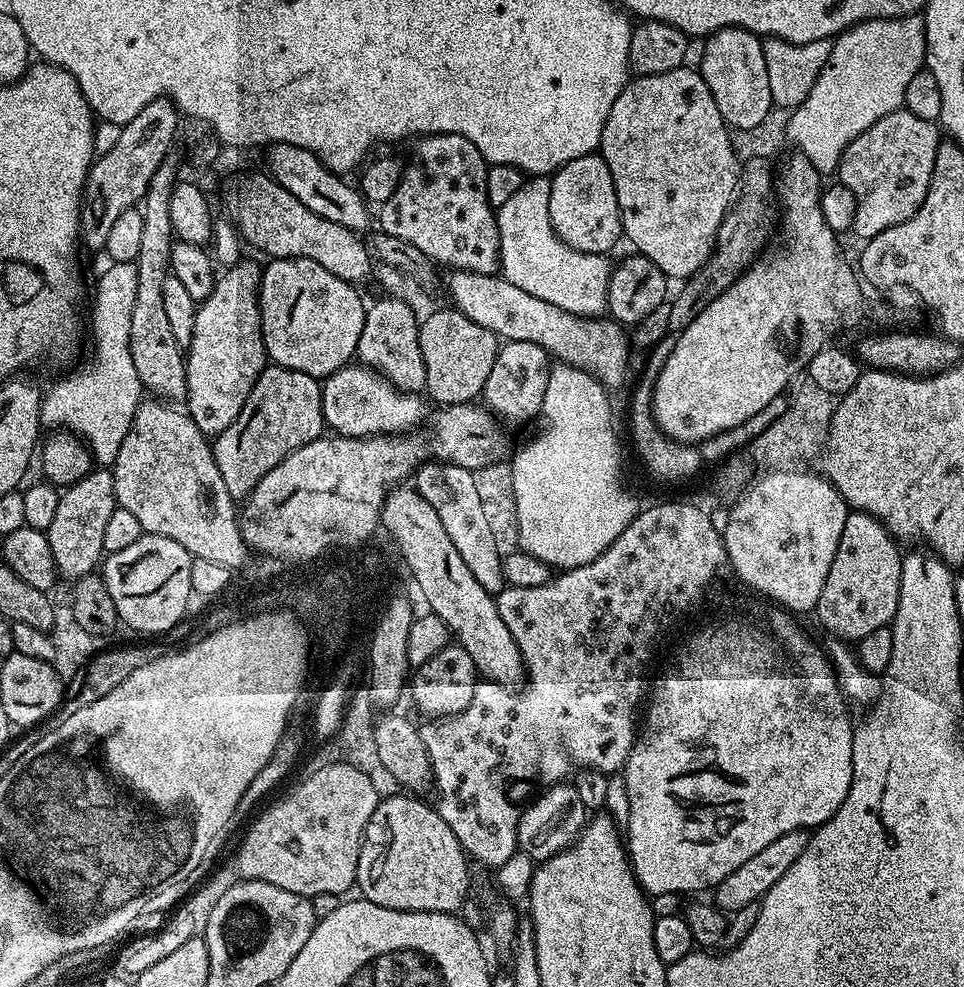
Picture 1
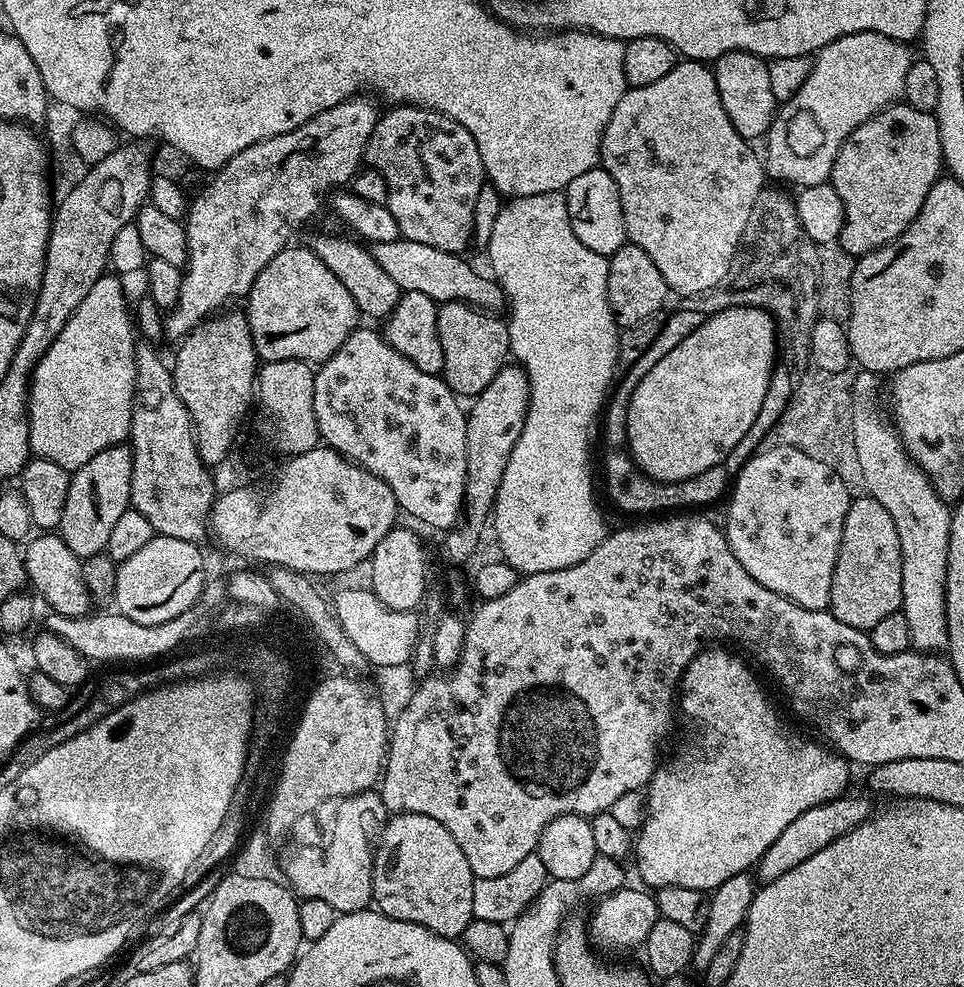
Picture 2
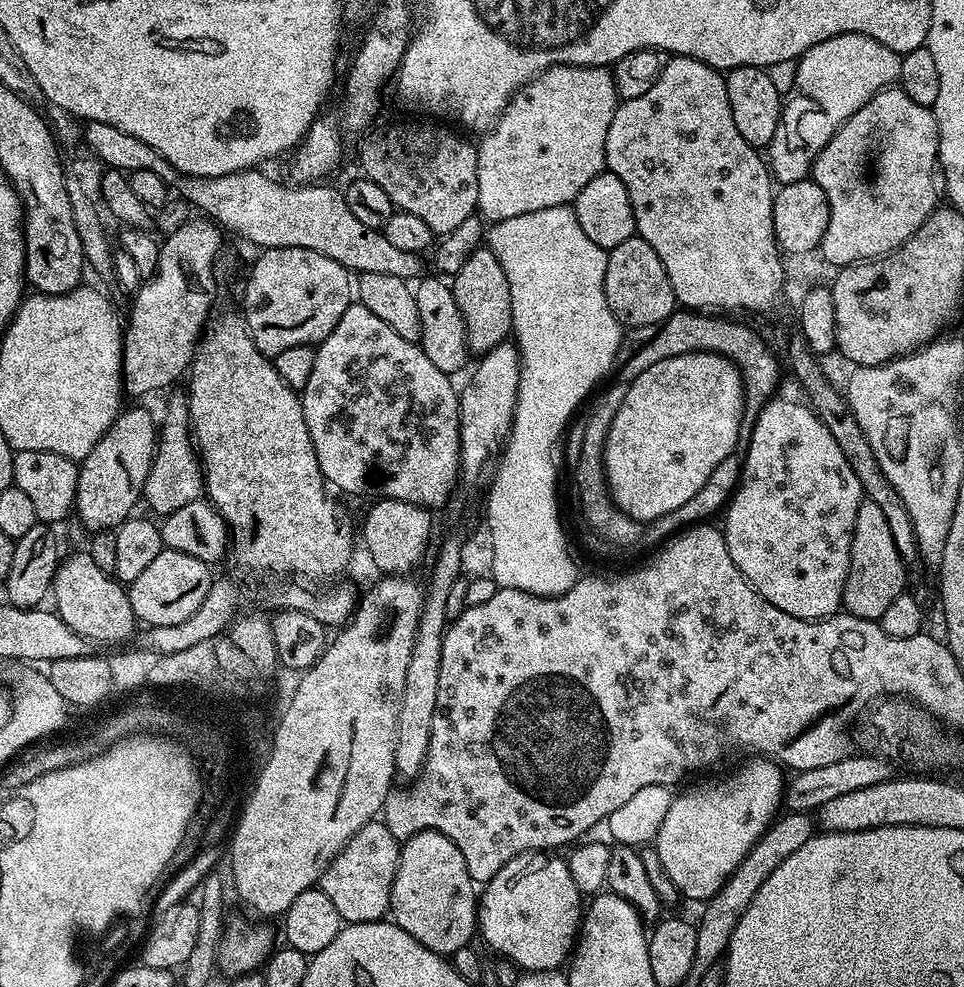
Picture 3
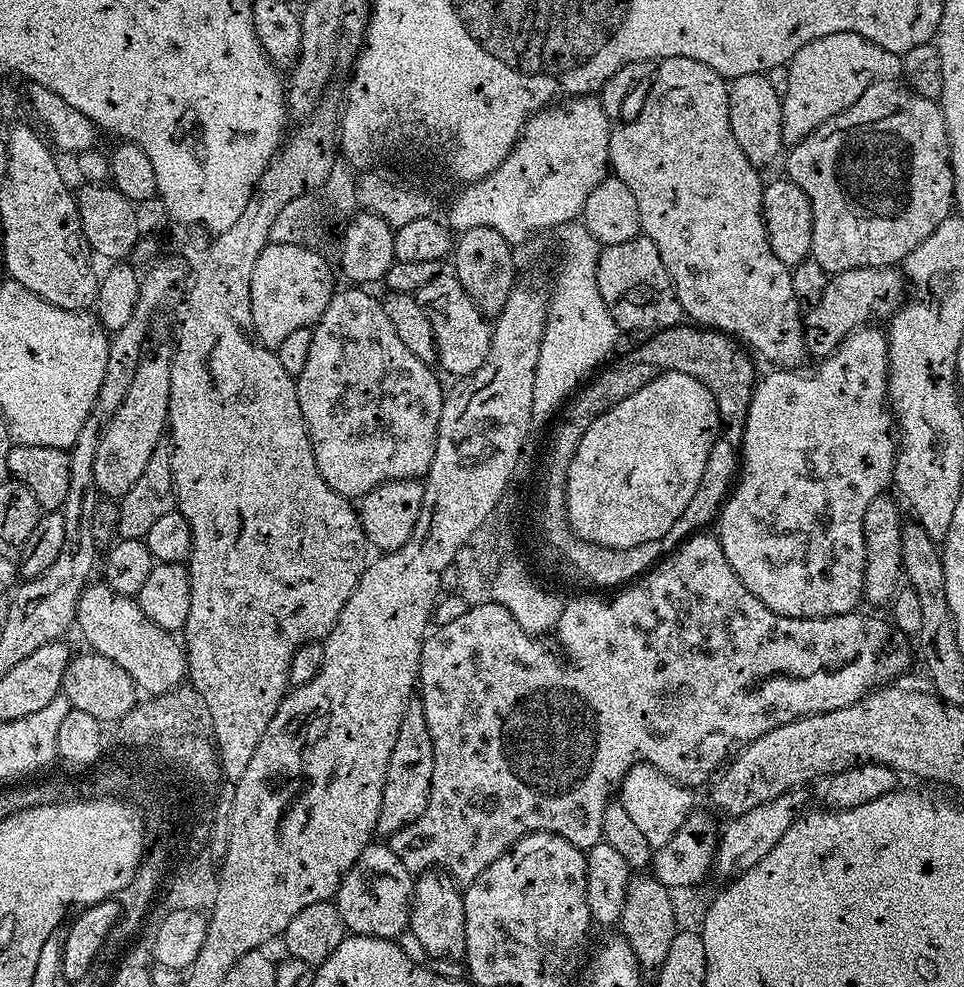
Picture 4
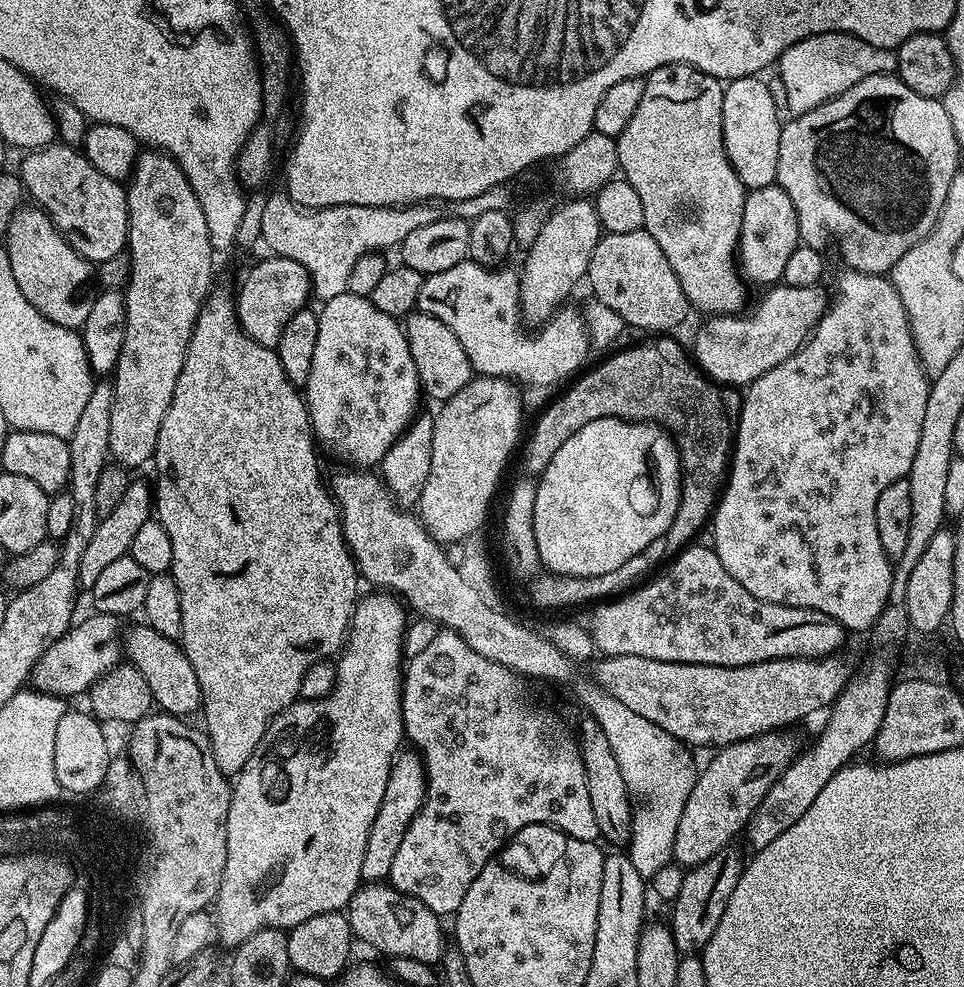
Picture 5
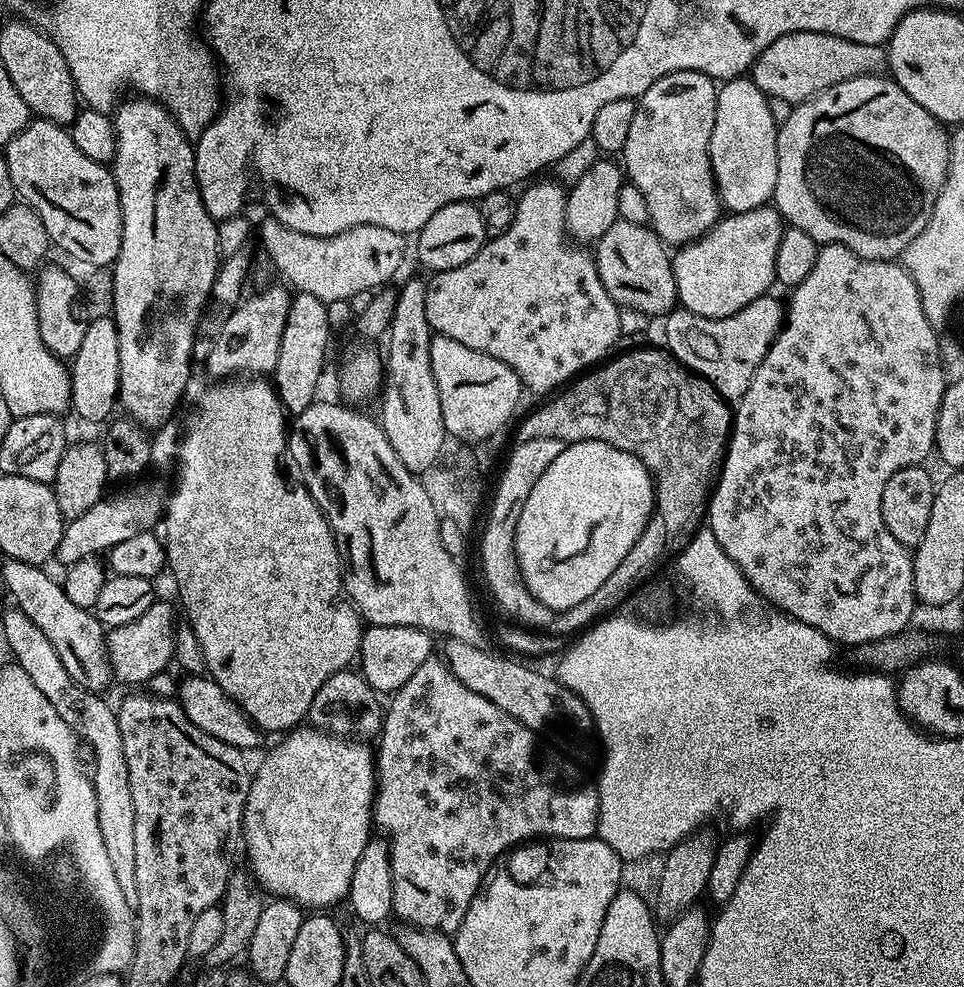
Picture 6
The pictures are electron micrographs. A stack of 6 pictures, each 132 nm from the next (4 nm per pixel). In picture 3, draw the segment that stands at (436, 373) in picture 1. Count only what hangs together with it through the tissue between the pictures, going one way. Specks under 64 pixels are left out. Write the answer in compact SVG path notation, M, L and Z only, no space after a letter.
M481 246L466 258L466 266L451 277L450 287L454 302L462 314L462 322L468 339L468 351L472 354L483 354L494 350L494 346L505 343L512 331L512 311L510 310L510 282L488 247Z

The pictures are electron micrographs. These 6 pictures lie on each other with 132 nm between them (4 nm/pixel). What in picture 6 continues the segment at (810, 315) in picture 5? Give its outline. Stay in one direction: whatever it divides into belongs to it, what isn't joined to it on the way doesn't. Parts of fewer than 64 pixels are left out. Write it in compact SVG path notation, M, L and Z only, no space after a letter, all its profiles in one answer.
M765 294L754 298L750 306L726 318L702 318L677 307L663 317L664 340L667 351L675 356L689 372L704 377L729 402L739 402L754 378L754 370L766 358L774 338L784 322L785 305Z

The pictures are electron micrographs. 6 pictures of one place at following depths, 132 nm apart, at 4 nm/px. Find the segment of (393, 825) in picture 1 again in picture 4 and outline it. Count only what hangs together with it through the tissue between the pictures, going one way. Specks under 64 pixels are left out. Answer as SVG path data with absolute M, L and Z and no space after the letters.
M443 870L421 872L415 877L412 890L412 902L408 913L408 928L410 936L417 940L428 951L429 957L438 959L464 959L466 950L466 926L464 925L464 898L455 880Z

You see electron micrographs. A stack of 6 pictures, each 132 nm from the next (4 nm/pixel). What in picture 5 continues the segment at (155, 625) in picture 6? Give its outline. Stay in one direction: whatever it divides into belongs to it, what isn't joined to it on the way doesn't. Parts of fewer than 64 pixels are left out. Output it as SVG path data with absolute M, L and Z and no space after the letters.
M91 614L84 621L73 623L67 634L62 638L58 638L58 642L54 642L42 654L42 658L38 658L38 662L32 667L30 684L35 691L46 692L50 696L59 696L61 698L69 698L68 696L76 696L87 693L96 681L107 676L113 668L117 667L122 660L122 650L120 654L120 640L116 637L116 631L119 630L121 621L115 616L105 616L103 614Z

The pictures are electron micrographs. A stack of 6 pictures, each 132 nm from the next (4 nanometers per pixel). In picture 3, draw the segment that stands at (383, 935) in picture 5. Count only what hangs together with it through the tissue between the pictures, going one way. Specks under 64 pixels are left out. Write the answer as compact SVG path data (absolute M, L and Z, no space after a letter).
M382 822L362 826L320 875L318 887L334 902L341 921L350 924L385 919L396 873L400 844Z

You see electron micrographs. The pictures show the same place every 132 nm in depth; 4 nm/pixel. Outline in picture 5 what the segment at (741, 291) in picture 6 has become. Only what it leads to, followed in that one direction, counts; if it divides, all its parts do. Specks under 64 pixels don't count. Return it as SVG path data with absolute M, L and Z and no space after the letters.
M775 183L753 188L745 195L738 245L738 264L745 281L753 285L764 284L763 286L781 283L784 279L786 261L790 258L790 254L794 254L796 248L801 247L801 244L798 214L786 190L782 190L779 184Z

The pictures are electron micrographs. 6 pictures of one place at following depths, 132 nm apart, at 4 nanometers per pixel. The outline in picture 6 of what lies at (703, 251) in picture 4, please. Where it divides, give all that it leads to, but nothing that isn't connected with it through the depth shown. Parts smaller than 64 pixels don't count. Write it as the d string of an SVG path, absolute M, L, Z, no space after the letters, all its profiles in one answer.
M671 72L658 78L658 82L636 100L634 122L626 133L622 167L630 183L638 186L642 198L646 198L652 231L659 234L668 246L691 244L699 236L705 236L722 216L720 195L710 162L710 134L714 130L717 91L712 77L705 72Z

